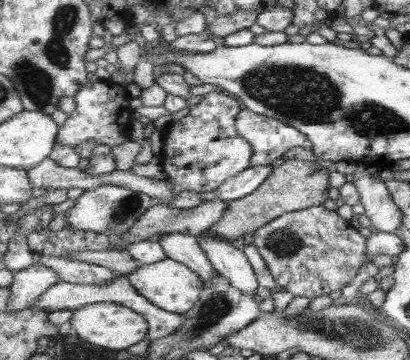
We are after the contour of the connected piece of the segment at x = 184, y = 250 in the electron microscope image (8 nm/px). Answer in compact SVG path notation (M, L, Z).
M167 233L159 239L167 257L180 261L195 270L204 283L213 281L217 275L207 253L199 245L198 236L188 236L183 233Z

